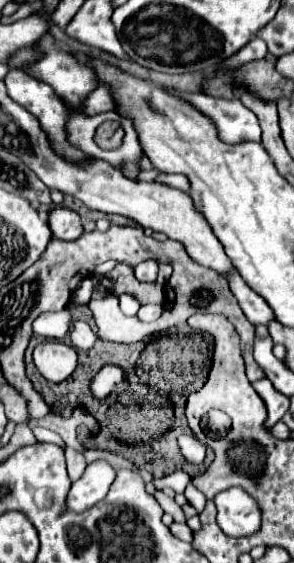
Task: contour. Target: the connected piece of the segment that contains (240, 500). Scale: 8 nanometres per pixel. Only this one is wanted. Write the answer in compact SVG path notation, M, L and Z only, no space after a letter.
M227 488L215 496L217 524L229 536L251 536L261 528L261 512L255 498L243 488Z

